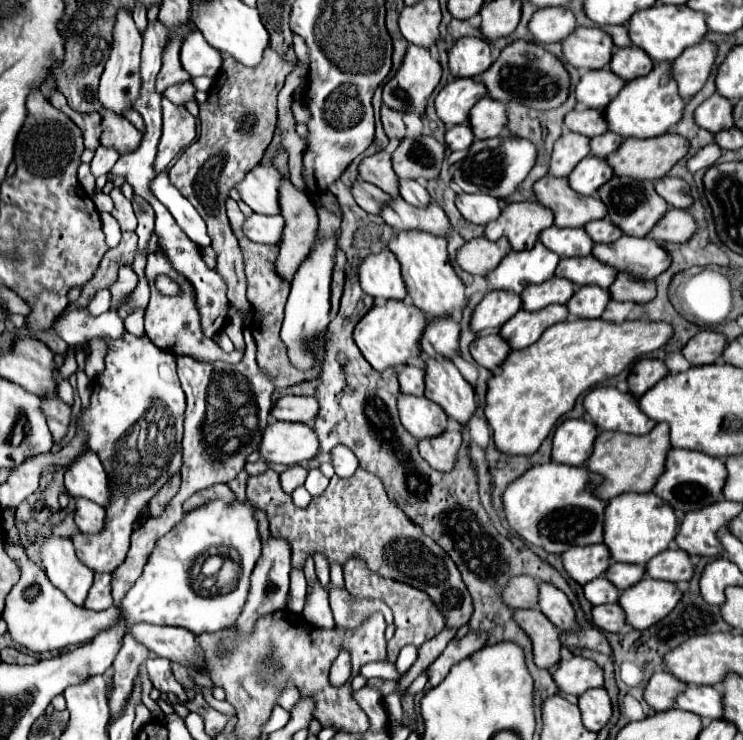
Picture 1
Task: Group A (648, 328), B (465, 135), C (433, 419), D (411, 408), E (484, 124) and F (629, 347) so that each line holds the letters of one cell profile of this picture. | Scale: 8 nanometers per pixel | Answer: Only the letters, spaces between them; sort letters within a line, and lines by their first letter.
A F
B
C D
E

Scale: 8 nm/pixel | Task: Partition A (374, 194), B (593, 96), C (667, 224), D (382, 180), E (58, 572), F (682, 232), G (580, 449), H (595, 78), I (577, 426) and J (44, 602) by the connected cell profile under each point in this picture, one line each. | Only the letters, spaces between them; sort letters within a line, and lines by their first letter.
A
B H
C F
D
E
G I
J

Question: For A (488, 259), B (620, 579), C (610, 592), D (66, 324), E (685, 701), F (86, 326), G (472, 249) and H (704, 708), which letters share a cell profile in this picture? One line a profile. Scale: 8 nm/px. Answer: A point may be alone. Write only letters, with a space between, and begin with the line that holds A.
A G
B
C
D F
E H

